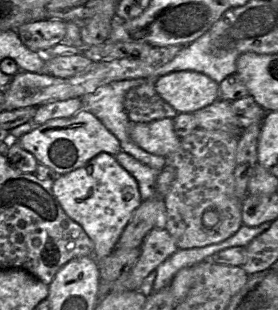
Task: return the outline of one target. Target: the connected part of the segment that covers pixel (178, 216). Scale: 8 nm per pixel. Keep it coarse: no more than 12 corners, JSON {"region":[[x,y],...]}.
{"region":[[197,127],[166,157],[179,249],[243,225],[236,133]]}

